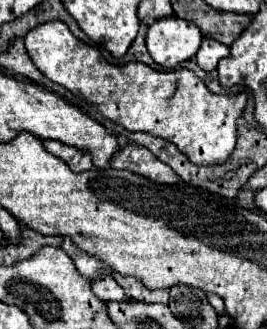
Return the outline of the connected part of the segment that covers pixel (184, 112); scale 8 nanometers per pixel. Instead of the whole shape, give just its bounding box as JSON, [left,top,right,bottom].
[25,22,247,164]

